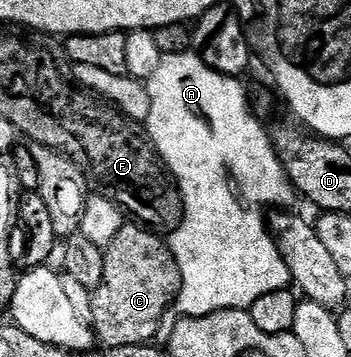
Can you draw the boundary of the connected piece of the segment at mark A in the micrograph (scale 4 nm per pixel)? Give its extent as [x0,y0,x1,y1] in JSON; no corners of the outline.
[146,50,298,317]

